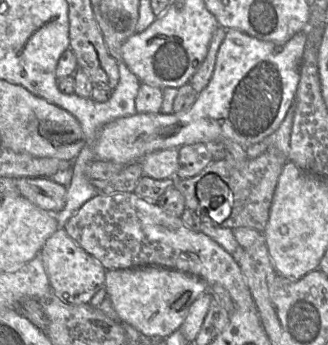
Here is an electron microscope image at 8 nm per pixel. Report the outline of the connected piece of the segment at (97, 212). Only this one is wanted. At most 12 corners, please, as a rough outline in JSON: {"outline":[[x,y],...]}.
{"outline":[[135,192],[99,193],[61,228],[106,270],[149,265],[257,311],[239,264]]}

